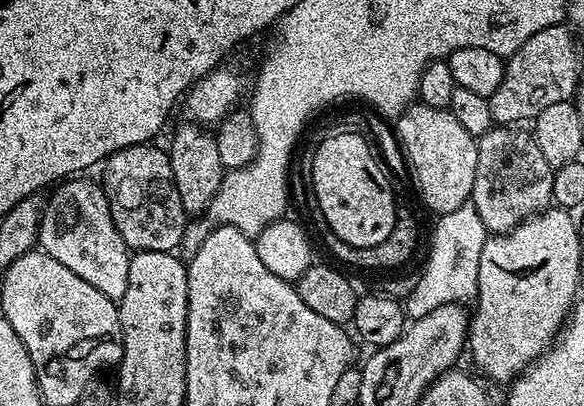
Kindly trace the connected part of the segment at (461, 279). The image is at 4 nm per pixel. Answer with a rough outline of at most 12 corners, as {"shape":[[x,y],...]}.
{"shape":[[468,204],[438,215],[411,320],[476,297],[489,231]]}

